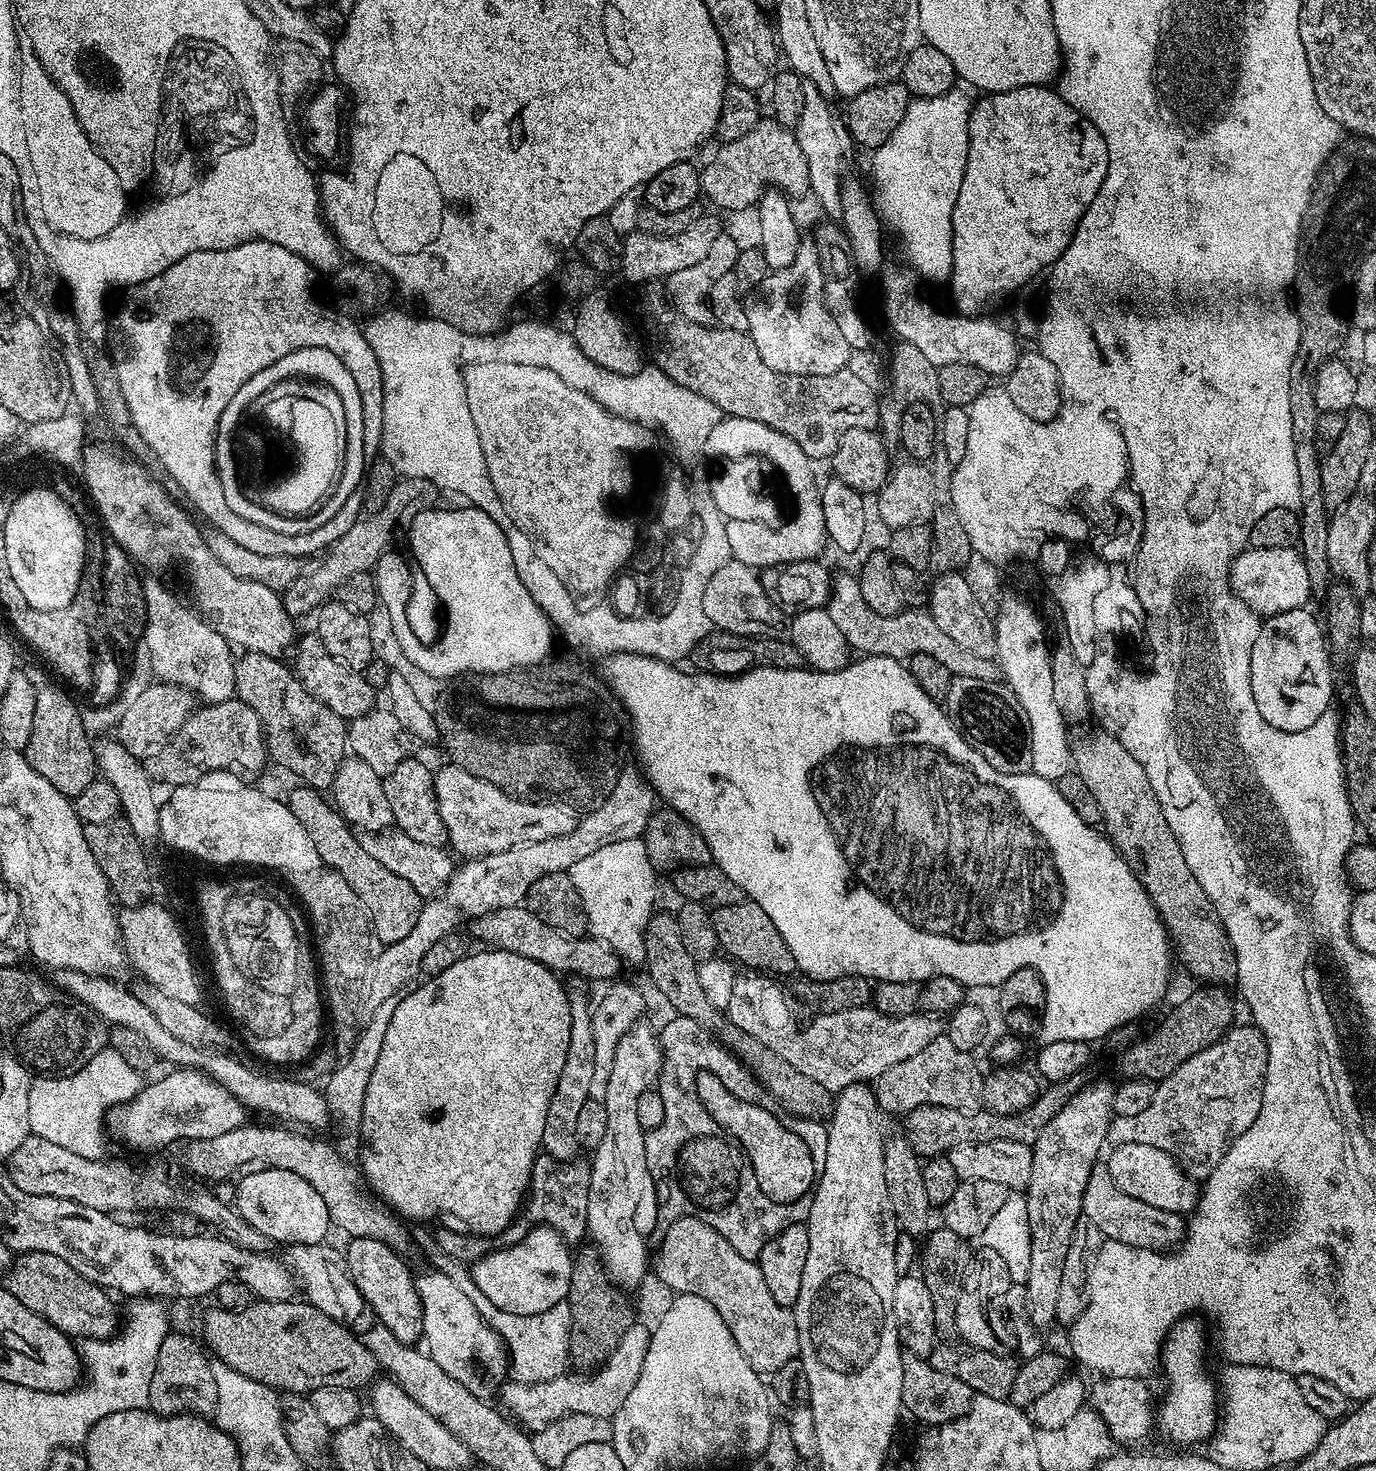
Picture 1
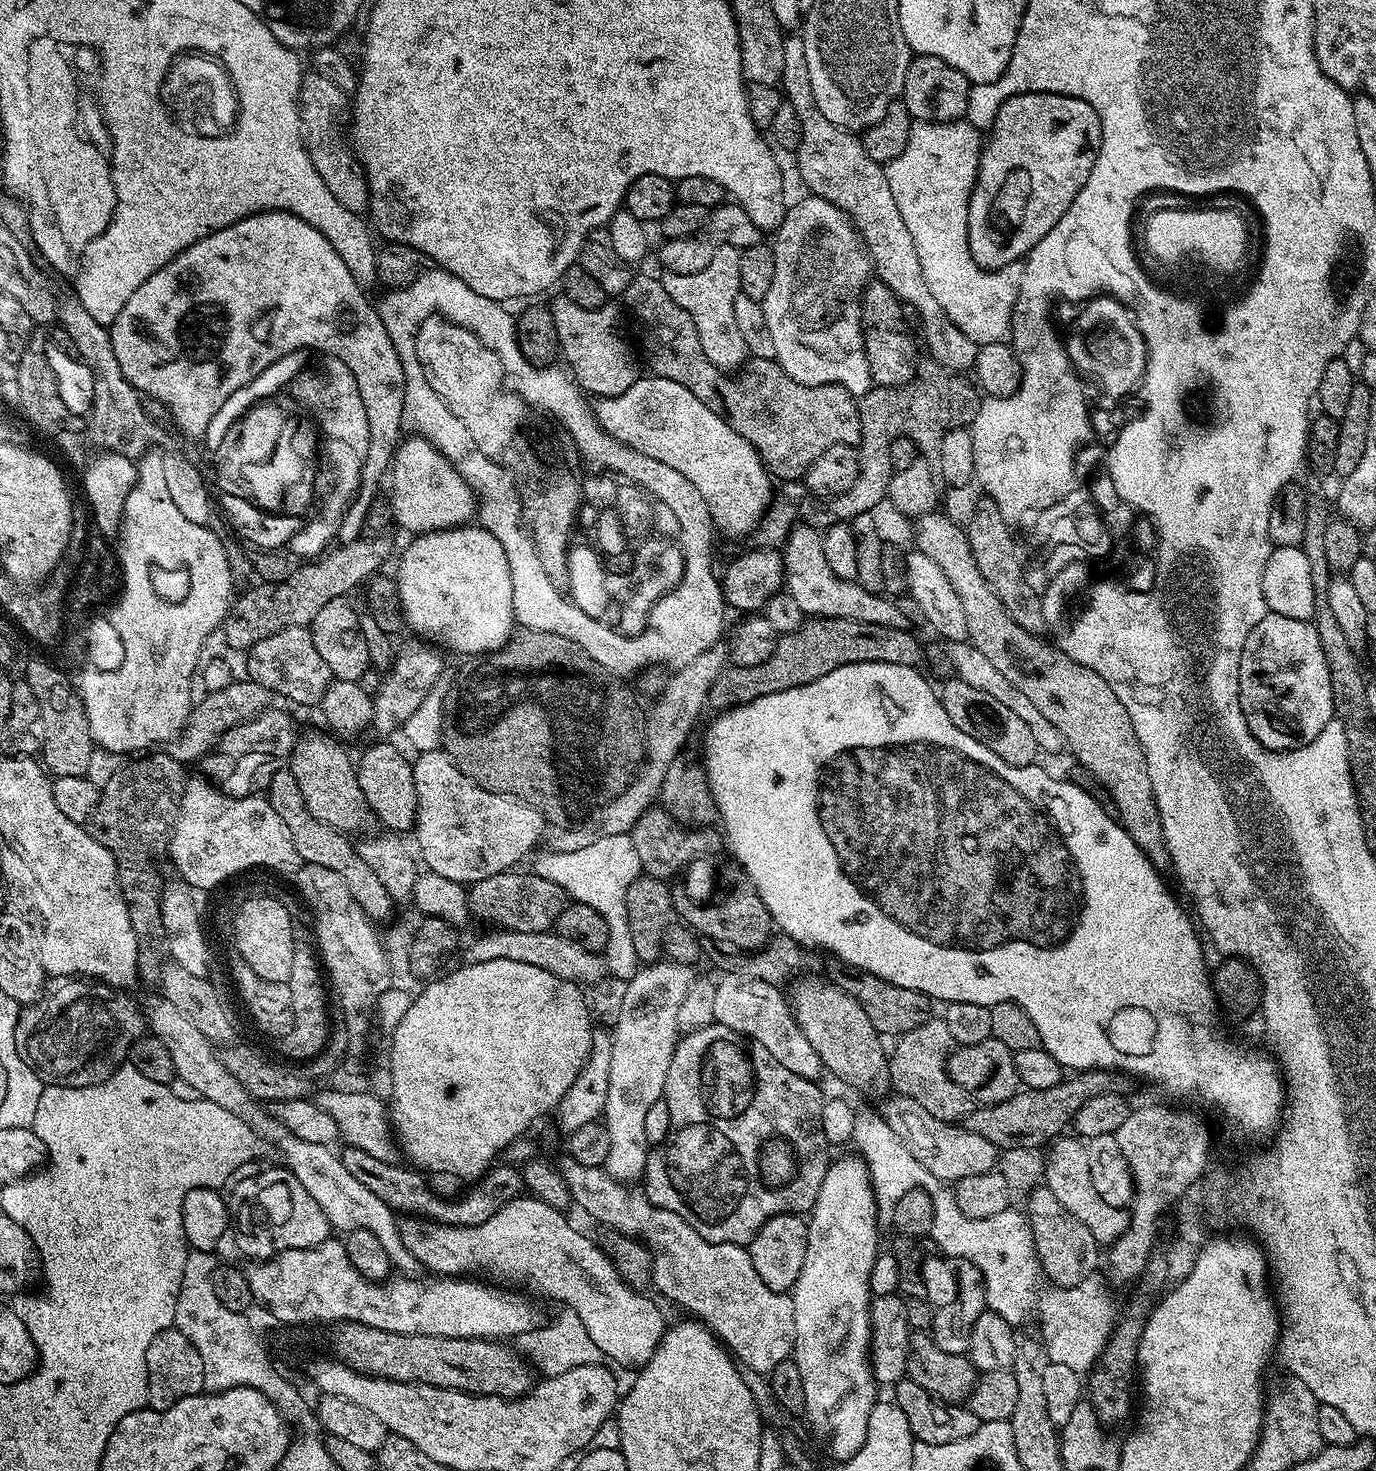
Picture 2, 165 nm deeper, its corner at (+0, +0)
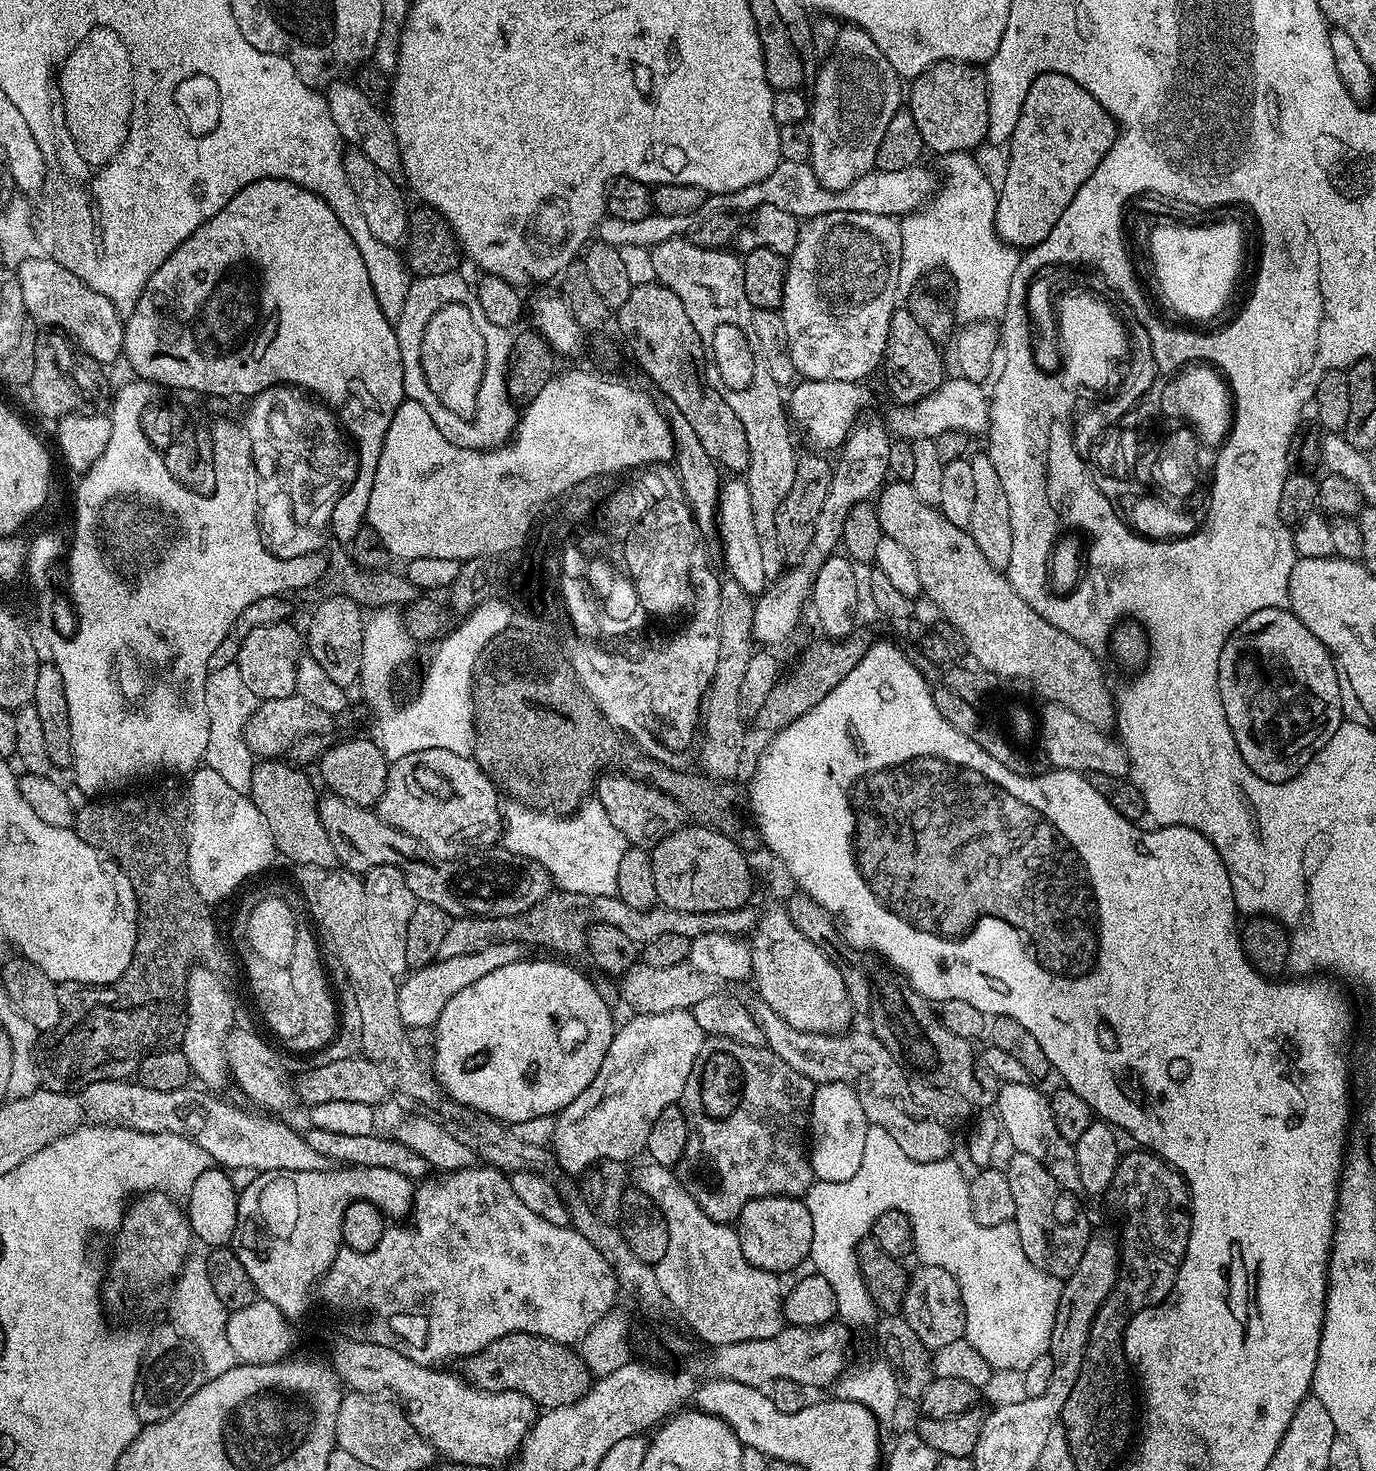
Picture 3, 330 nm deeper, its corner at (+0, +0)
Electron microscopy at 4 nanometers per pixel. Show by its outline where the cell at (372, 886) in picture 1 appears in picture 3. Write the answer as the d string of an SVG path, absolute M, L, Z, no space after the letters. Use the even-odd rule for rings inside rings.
M284 758L261 759L253 766L247 795L252 797L254 806L258 806L262 818L266 818L266 826L272 828L274 842L280 843L281 850L288 852L288 857L307 860L310 866L335 868L338 861L326 834L326 826L322 826L318 791L303 770L303 767Z

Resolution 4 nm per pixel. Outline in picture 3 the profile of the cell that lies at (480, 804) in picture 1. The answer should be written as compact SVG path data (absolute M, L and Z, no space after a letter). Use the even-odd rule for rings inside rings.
M420 750L414 754L391 761L386 790L374 811L390 826L416 837L431 855L437 858L455 858L465 851L464 844L472 850L492 846L502 836L502 803L498 789L490 777L476 765L472 756L450 754L450 750Z

